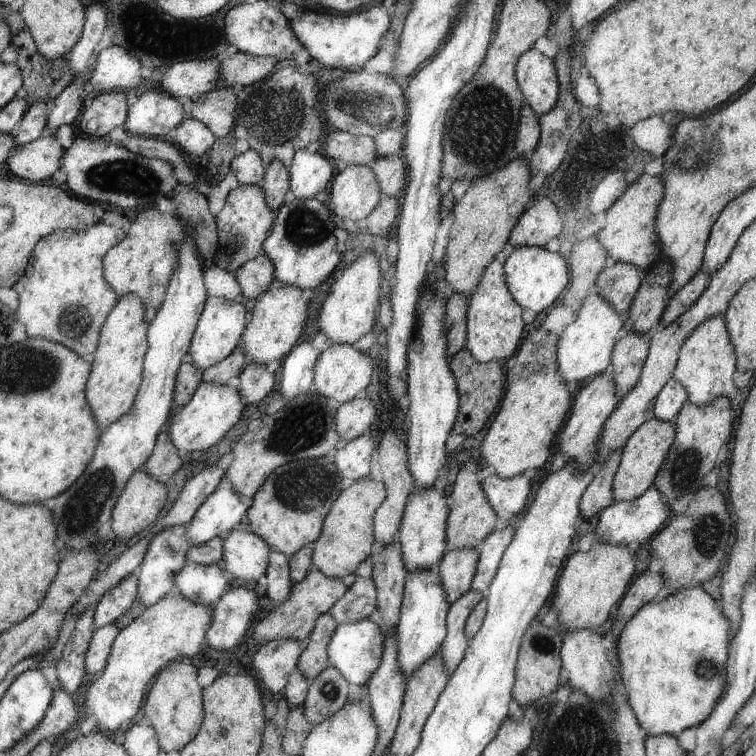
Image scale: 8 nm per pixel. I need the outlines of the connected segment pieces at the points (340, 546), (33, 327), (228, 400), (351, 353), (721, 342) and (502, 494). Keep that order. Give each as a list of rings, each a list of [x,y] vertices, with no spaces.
[[[371,478],[354,481],[345,488],[335,500],[324,524],[322,536],[312,546],[301,548],[296,555],[289,557],[289,573],[291,579],[297,583],[306,578],[310,569],[316,567],[326,576],[348,576],[361,566],[360,562],[370,556],[374,544],[376,512],[381,508],[388,496],[388,490],[382,481]]]
[[[98,221],[98,224],[93,224],[86,230],[53,232],[37,242],[25,275],[12,286],[19,296],[17,320],[24,324],[28,337],[50,338],[74,349],[82,357],[97,352],[101,328],[119,299],[118,293],[104,275],[104,258],[112,247],[125,239],[125,234],[122,228]]]
[[[238,346],[232,355],[221,363],[207,368],[202,373],[202,382],[192,395],[190,402],[180,410],[180,414],[172,415],[166,426],[175,447],[183,453],[192,451],[208,451],[230,430],[241,418],[244,412],[244,401],[235,381],[244,367],[251,360],[246,351]]]
[[[330,343],[329,348],[318,355],[313,388],[331,403],[341,405],[356,398],[356,394],[370,384],[370,376],[372,376],[372,362],[368,354],[358,352],[352,345]]]
[[[721,315],[705,320],[686,339],[680,350],[680,358],[677,360],[673,378],[684,386],[688,402],[703,407],[719,397],[726,397],[730,400],[736,398],[737,388],[733,381],[734,373],[737,371],[736,357],[728,332],[724,315]]]
[[[484,466],[479,472],[479,479],[486,493],[487,499],[494,507],[496,514],[501,520],[511,522],[513,516],[520,511],[525,511],[532,497],[532,486],[530,482],[534,480],[533,474],[522,474],[512,478],[502,478],[495,470],[494,467]]]

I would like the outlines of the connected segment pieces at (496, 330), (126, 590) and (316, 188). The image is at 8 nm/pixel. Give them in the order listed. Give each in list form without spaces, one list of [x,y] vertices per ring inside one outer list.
[[[494,259],[484,272],[474,294],[469,298],[464,348],[473,353],[479,362],[507,361],[521,346],[524,320],[520,316],[522,307],[513,299],[506,286],[504,265]]]
[[[136,573],[124,577],[115,587],[107,590],[95,608],[95,628],[118,621],[134,604],[137,596],[139,578]]]
[[[298,150],[289,167],[292,197],[300,200],[314,198],[328,186],[330,178],[334,176],[330,160],[319,151]]]

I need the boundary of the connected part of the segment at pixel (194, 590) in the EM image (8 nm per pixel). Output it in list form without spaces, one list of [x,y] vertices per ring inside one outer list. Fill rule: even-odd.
[[[189,561],[176,575],[175,583],[185,597],[211,607],[231,589],[218,563],[203,565]]]

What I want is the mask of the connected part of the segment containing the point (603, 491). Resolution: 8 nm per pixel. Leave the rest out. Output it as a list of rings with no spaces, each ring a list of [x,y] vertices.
[[[622,449],[614,451],[611,458],[596,472],[595,479],[582,495],[581,515],[583,520],[598,515],[615,500],[613,497],[613,478],[619,467]]]

